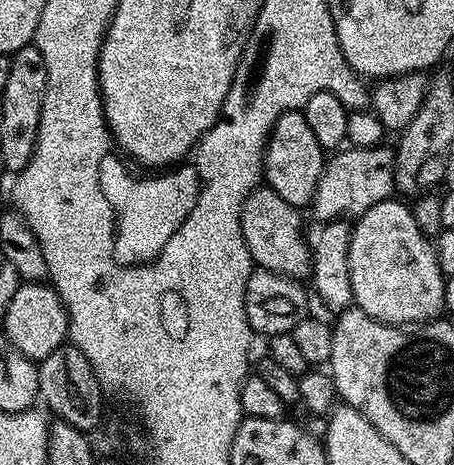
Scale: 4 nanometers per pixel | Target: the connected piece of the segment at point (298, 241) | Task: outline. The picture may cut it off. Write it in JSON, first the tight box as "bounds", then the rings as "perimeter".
{"bounds":[241,184,311,280],"perimeter":[[[266,184],[256,186],[241,208],[241,232],[251,253],[252,263],[260,270],[268,270],[286,278],[303,280],[311,272],[311,246],[303,235],[303,218],[293,204],[281,200],[277,192]]]}

